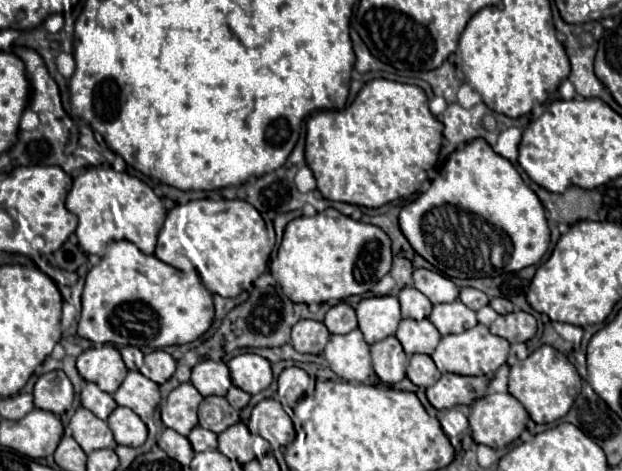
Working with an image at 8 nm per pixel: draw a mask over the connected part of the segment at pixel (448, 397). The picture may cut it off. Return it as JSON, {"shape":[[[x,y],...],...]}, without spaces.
{"shape":[[[444,373],[432,387],[426,389],[426,397],[436,409],[450,409],[454,405],[472,405],[484,397],[488,377],[464,377],[456,373]]]}

